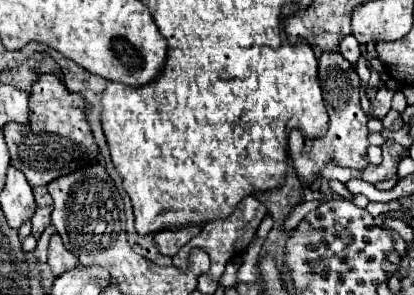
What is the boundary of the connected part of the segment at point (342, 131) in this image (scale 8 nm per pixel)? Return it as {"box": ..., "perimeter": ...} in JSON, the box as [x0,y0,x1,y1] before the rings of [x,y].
{"box":[288,52,370,186],"perimeter":[[[334,52],[320,54],[318,74],[320,74],[320,86],[324,92],[326,110],[330,116],[330,128],[328,128],[326,136],[322,136],[318,140],[306,140],[298,130],[292,130],[288,136],[288,154],[292,158],[296,176],[302,182],[302,186],[310,186],[320,176],[320,170],[332,160],[340,166],[356,168],[356,170],[362,170],[368,166],[366,150],[368,150],[368,134],[370,132],[366,128],[368,118],[360,108],[360,78],[358,78],[358,74],[352,70],[348,60],[344,60],[344,56],[338,52],[336,54]]]}

